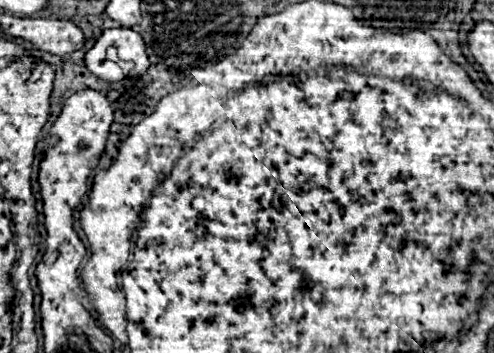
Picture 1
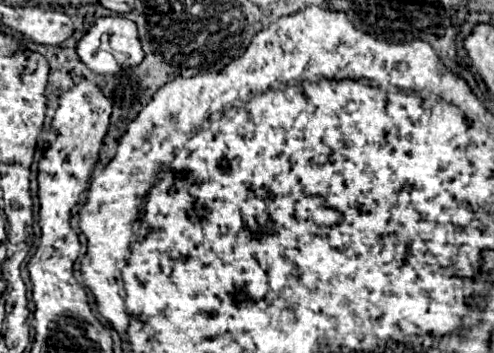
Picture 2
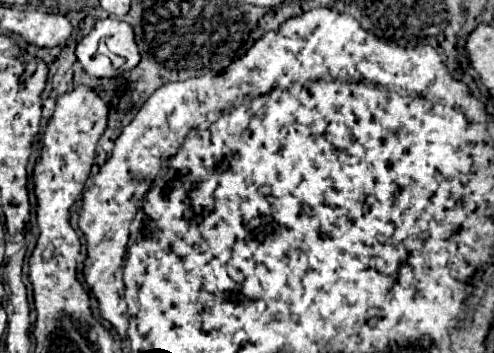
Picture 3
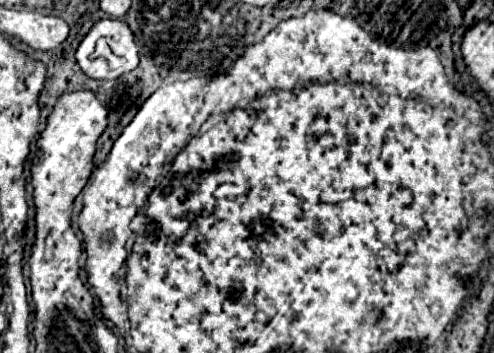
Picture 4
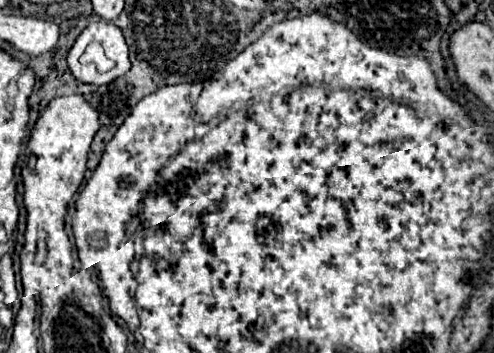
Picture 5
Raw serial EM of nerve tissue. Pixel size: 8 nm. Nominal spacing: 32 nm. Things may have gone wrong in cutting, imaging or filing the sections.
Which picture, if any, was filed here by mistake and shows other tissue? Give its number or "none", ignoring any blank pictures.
none

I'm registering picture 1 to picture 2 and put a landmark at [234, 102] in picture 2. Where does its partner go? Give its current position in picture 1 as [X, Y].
[228, 96]

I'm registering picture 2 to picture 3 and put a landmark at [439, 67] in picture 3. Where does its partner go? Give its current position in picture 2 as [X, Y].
[435, 65]

